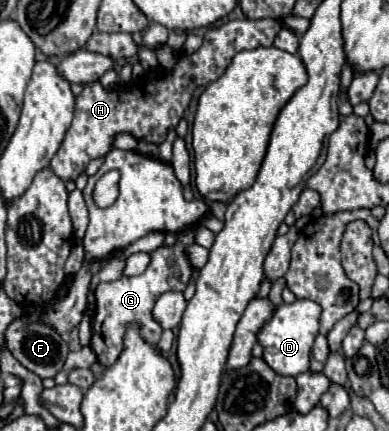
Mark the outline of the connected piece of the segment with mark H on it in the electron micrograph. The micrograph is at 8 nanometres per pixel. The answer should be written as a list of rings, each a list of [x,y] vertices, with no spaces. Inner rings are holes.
[[[272,18],[232,20],[210,28],[204,34],[204,42],[200,50],[196,50],[190,56],[180,56],[174,68],[174,76],[168,72],[160,72],[152,76],[148,82],[134,84],[130,88],[116,88],[116,90],[104,90],[100,82],[86,84],[82,94],[76,96],[74,120],[56,156],[50,160],[50,168],[62,180],[74,180],[80,172],[86,170],[90,160],[106,156],[112,150],[112,140],[118,132],[130,132],[138,140],[162,144],[166,140],[168,128],[178,126],[180,118],[184,116],[184,110],[188,108],[196,86],[204,86],[220,78],[220,74],[224,74],[224,66],[228,66],[228,62],[232,60],[232,54],[238,54],[240,50],[252,50],[256,46],[272,46],[280,30],[282,30],[282,22]]]

